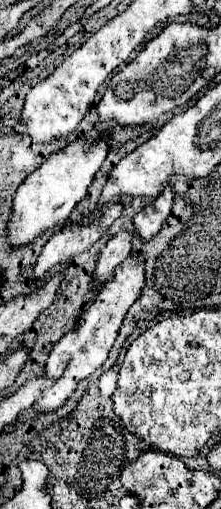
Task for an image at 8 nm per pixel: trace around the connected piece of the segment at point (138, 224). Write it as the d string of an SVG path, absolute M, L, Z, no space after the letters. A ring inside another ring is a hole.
M165 187L165 191L161 191L161 195L155 199L155 203L151 203L149 207L145 207L141 213L135 215L135 231L139 233L143 243L151 241L161 231L161 225L165 223L171 211L171 203L173 203L173 189Z

